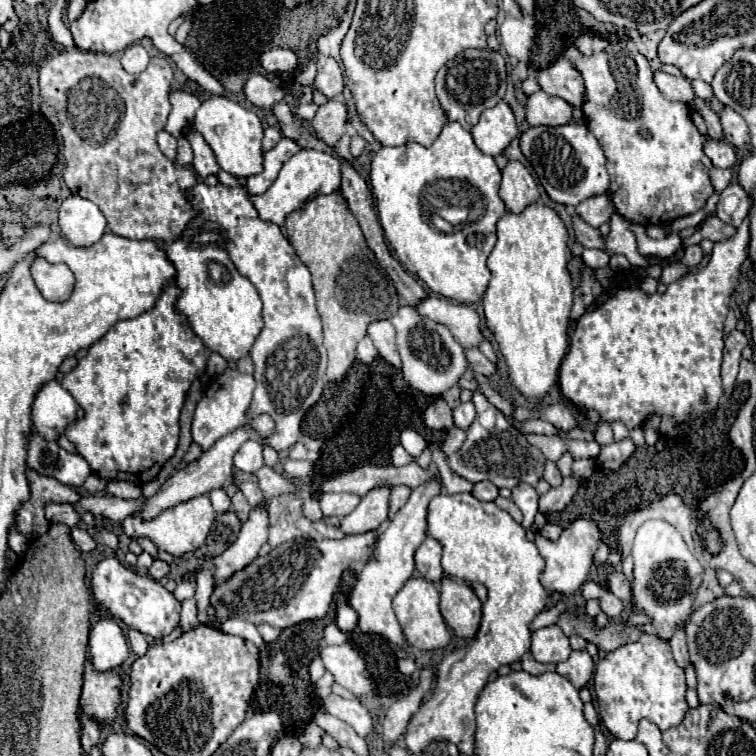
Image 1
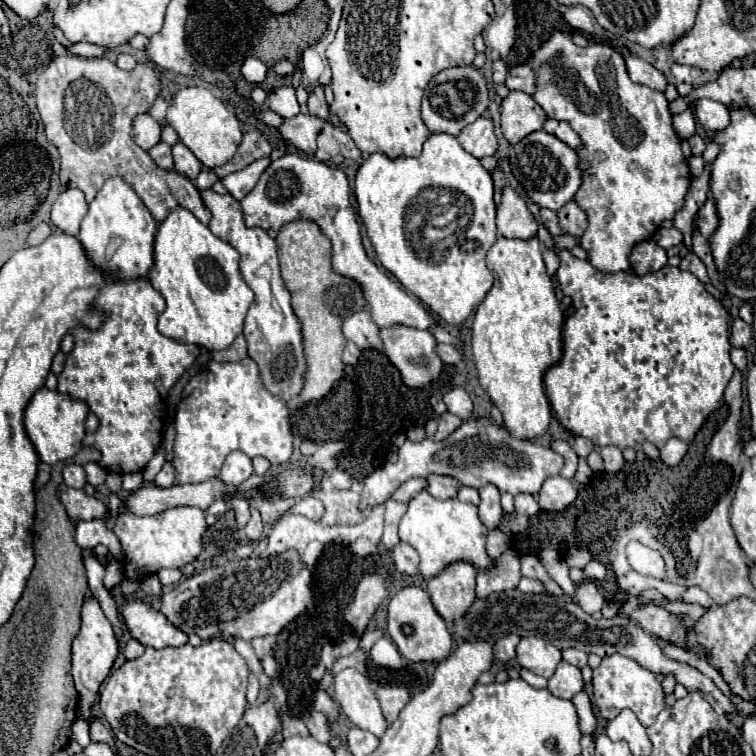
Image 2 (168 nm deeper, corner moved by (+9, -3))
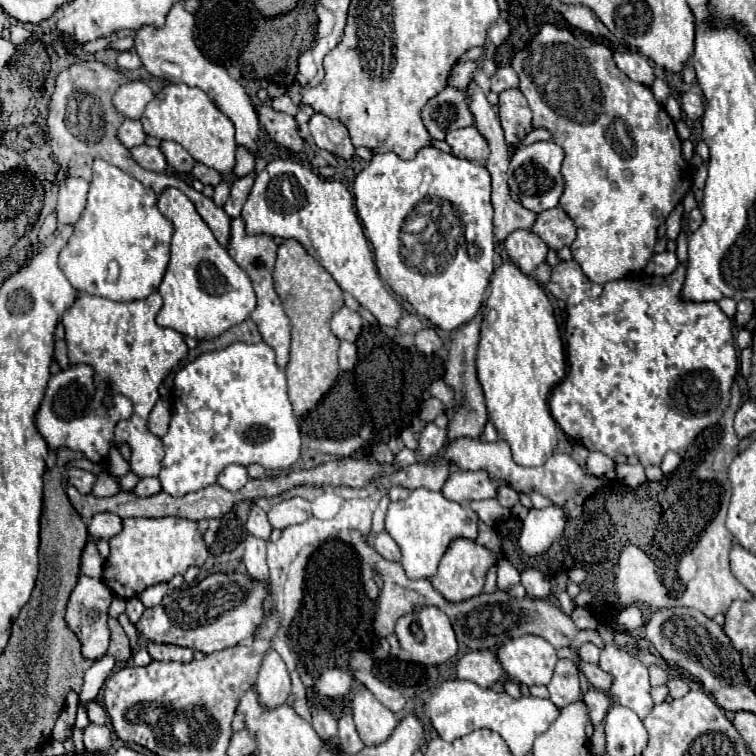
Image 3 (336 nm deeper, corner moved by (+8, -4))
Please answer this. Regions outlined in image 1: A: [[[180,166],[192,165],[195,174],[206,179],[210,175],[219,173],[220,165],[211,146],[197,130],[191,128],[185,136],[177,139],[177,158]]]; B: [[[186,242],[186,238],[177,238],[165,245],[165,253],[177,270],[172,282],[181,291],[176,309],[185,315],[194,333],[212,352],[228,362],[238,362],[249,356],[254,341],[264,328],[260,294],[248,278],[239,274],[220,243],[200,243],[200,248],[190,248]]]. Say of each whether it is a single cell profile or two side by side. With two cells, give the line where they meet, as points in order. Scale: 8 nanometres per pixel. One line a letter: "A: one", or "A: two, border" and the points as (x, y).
A: two, border (184, 136), (191, 146), (192, 164)
B: one

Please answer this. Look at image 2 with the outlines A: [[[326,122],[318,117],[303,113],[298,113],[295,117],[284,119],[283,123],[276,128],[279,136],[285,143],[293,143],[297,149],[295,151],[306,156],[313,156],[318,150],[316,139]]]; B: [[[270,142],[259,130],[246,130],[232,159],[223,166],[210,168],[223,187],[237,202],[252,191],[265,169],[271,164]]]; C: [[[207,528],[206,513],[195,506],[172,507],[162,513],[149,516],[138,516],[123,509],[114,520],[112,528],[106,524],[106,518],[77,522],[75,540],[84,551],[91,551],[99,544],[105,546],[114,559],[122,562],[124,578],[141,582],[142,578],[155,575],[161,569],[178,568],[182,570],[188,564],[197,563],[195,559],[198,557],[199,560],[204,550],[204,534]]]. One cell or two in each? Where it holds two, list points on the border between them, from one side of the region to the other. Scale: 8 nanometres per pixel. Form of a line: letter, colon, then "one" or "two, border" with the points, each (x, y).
A: one
B: two, border (268, 156), (253, 160), (243, 168), (227, 174), (221, 180)
C: two, border (112, 528), (122, 551), (123, 562)

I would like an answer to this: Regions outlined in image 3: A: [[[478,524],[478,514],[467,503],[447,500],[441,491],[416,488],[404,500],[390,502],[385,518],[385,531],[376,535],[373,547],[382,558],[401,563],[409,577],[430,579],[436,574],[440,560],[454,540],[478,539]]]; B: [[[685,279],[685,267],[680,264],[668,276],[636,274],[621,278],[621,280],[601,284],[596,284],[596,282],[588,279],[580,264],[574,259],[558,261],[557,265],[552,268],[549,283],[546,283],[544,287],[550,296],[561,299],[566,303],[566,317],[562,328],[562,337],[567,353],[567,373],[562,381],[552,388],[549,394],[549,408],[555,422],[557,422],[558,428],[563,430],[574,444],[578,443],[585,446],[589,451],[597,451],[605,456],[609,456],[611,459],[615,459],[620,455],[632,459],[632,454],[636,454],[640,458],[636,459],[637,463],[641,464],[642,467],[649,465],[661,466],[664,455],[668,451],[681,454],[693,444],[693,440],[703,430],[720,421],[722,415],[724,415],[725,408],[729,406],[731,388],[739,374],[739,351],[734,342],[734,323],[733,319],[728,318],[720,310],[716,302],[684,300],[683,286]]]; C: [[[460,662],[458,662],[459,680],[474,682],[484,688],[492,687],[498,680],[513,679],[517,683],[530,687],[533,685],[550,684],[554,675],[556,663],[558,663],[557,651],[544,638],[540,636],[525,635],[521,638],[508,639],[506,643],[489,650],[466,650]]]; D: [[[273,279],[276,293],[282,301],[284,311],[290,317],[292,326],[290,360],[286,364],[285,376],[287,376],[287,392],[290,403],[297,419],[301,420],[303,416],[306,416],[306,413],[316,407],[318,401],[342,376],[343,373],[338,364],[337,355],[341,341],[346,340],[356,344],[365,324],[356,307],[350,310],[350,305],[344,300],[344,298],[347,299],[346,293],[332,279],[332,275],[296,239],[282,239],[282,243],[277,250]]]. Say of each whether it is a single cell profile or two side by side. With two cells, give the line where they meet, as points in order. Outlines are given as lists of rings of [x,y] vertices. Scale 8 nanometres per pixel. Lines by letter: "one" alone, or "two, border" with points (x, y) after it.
A: two, border (384, 531), (399, 547), (401, 562)
B: one
C: two, border (496, 650), (496, 655), (506, 677)
D: two, border (346, 304), (330, 321), (330, 329), (340, 341)

